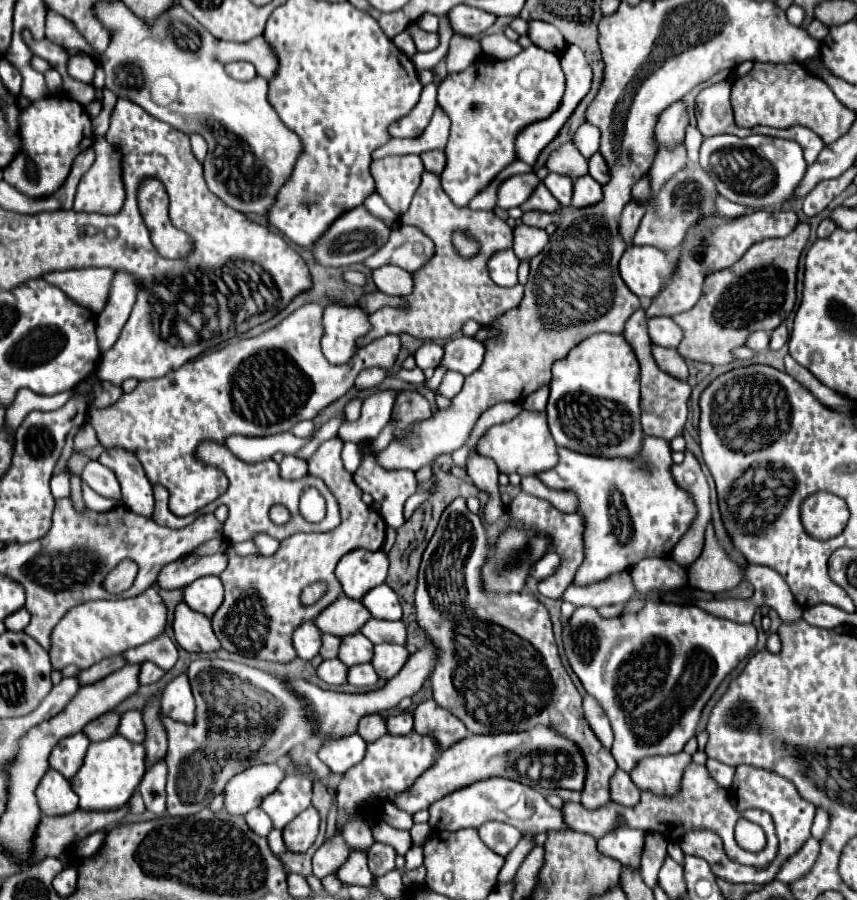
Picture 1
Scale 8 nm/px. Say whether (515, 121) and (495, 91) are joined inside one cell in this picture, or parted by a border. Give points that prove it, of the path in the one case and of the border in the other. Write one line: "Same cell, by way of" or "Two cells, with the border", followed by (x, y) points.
Same cell, by way of (517, 122), (519, 111), (503, 103)

